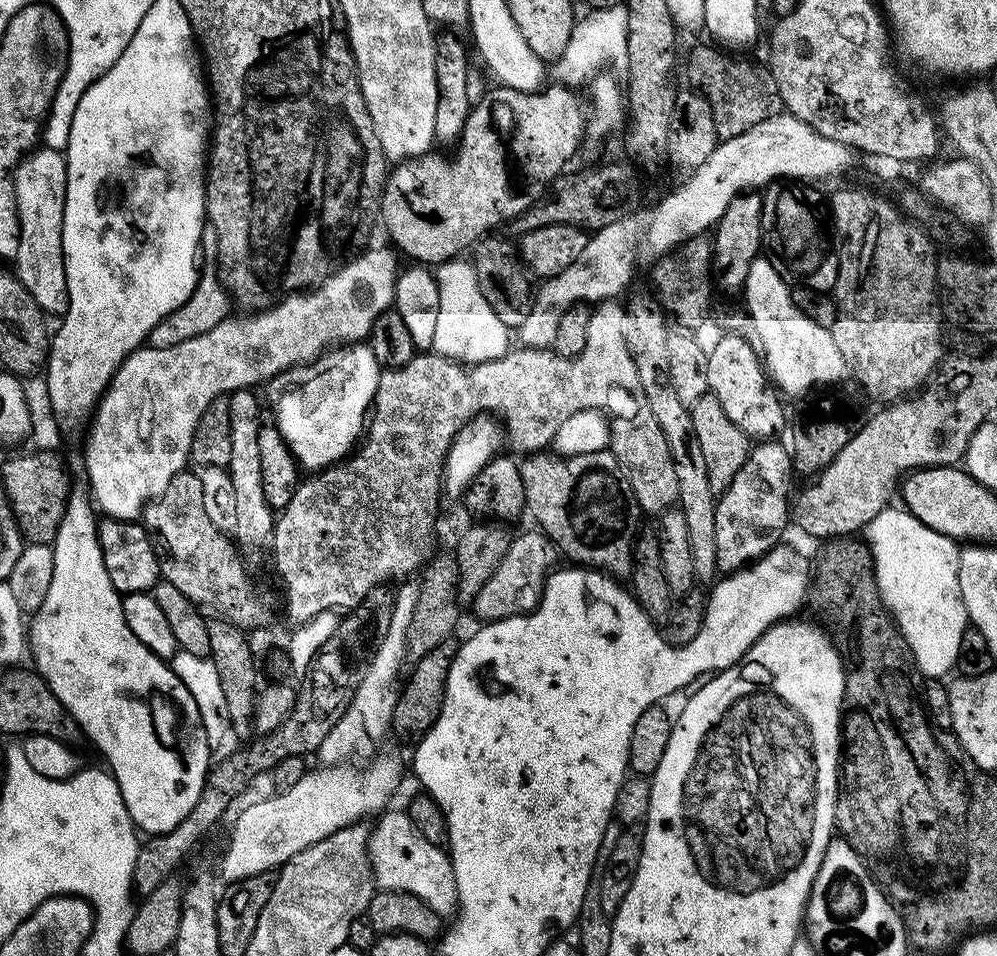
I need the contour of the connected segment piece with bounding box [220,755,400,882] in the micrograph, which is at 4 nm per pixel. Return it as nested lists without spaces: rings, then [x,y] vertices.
[[[379,756],[371,761],[373,764],[365,772],[355,772],[352,766],[320,766],[317,767],[317,772],[308,770],[286,793],[272,794],[269,800],[260,800],[257,804],[242,809],[236,825],[232,828],[228,849],[220,860],[220,876],[224,882],[250,878],[254,874],[279,869],[290,858],[294,858],[294,854],[306,850],[314,842],[320,842],[322,838],[346,826],[361,823],[368,818],[364,816],[375,817],[383,813],[391,805],[388,803],[391,802],[392,795],[400,784],[400,764],[392,756]]]

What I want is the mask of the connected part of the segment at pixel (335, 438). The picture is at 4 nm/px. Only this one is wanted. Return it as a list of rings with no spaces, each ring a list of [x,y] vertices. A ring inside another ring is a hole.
[[[348,342],[317,356],[303,369],[309,380],[308,392],[292,392],[288,372],[279,372],[267,381],[268,400],[276,411],[274,423],[301,469],[327,468],[357,447],[366,428],[381,371],[374,350],[367,343]]]

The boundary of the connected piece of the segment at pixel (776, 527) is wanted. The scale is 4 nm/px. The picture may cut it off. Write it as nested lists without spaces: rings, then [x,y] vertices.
[[[772,438],[751,449],[734,482],[716,502],[714,518],[714,542],[716,543],[716,567],[721,573],[739,572],[741,568],[765,556],[781,543],[780,535],[790,524],[790,492],[788,475],[794,472],[789,449]]]

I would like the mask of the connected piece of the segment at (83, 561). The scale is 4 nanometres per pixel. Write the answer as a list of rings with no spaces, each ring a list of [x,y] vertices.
[[[81,488],[71,489],[61,525],[51,543],[54,578],[50,578],[50,590],[46,590],[42,606],[31,613],[26,644],[30,656],[36,659],[35,671],[80,724],[81,733],[89,736],[93,746],[108,759],[107,767],[118,782],[122,802],[126,802],[133,824],[141,833],[161,836],[163,832],[174,830],[174,826],[194,810],[202,794],[212,760],[212,749],[206,742],[208,730],[190,690],[186,690],[174,669],[138,642],[134,630],[126,626],[124,601],[114,582],[110,582],[110,574],[106,574],[96,537],[98,512],[89,493]]]

